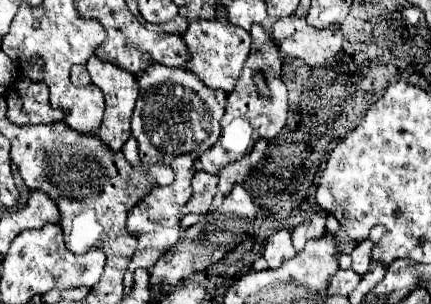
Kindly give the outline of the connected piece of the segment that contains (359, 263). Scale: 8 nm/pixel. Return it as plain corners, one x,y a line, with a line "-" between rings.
365,240
361,244
357,244
351,252
351,258
353,258
353,264
351,268
355,270
355,274
363,276
367,270
369,270
369,262
371,262
371,246
373,242
371,240

